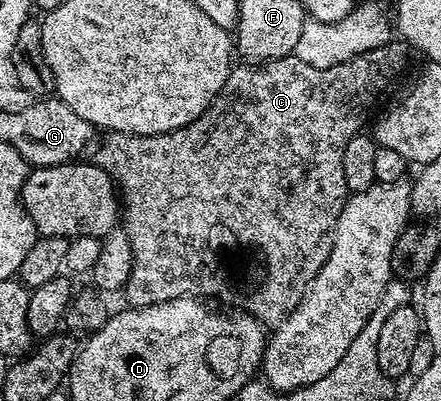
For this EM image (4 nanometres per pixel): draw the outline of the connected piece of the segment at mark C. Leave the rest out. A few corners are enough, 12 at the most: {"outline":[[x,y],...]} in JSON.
{"outline":[[369,61],[234,64],[106,132],[133,307],[301,301]]}

